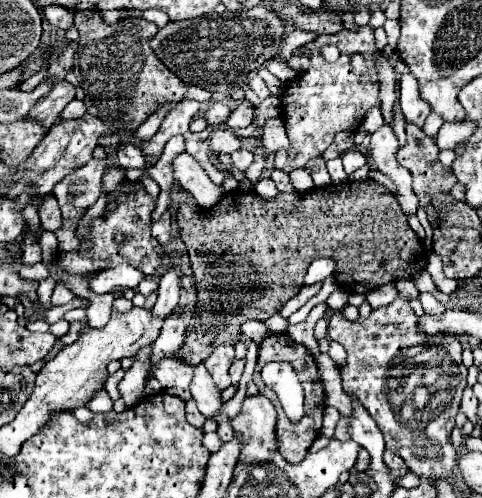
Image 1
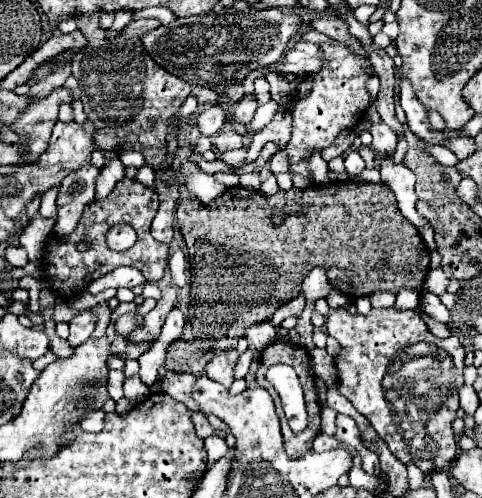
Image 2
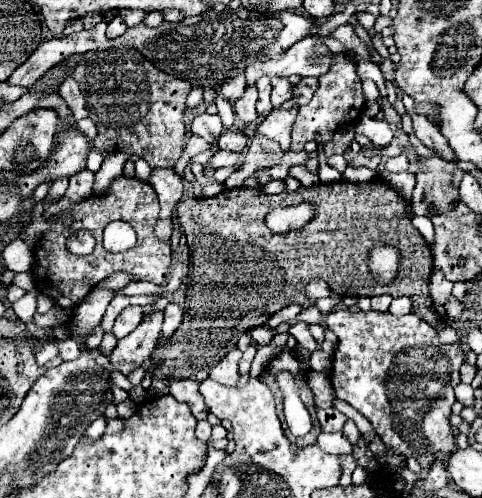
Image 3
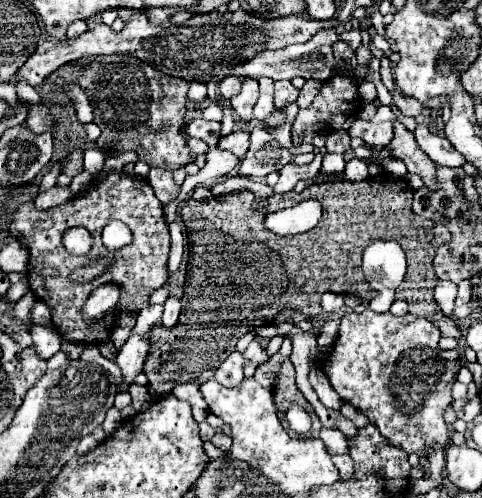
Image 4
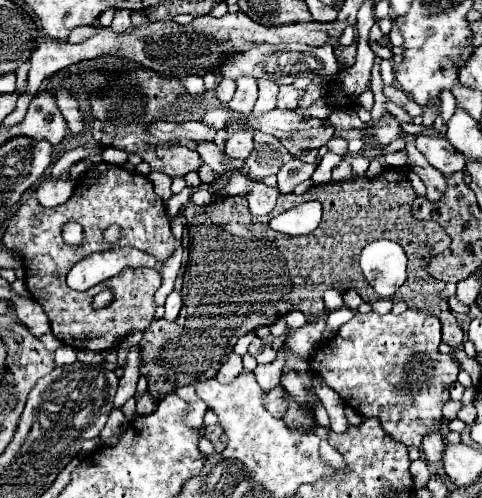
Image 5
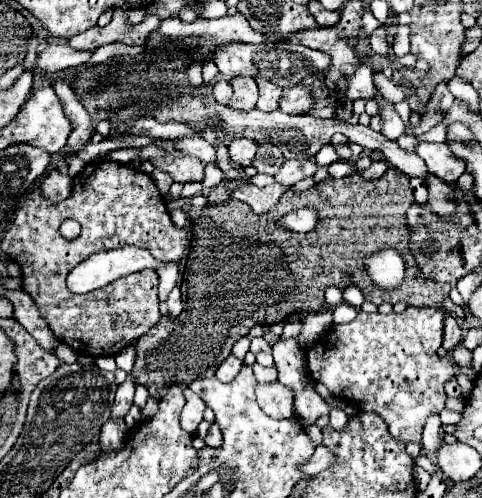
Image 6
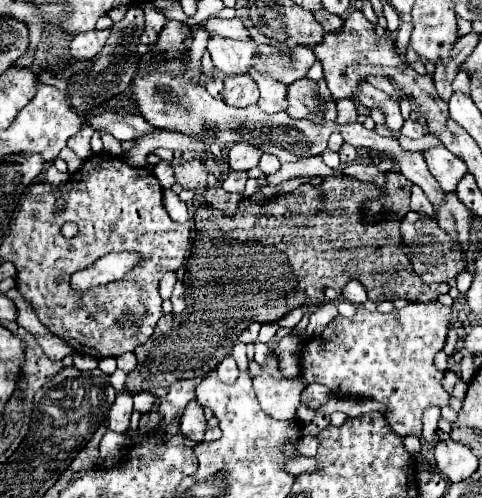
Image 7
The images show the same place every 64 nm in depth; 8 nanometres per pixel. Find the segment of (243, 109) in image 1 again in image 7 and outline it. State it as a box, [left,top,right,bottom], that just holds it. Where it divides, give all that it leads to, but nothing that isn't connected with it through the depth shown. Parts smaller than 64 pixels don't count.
[224,76,256,108]

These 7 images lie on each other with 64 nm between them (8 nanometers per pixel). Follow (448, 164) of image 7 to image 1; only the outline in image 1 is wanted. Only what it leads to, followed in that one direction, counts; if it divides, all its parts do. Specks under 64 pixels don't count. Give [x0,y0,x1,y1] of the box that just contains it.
[400,72,432,126]

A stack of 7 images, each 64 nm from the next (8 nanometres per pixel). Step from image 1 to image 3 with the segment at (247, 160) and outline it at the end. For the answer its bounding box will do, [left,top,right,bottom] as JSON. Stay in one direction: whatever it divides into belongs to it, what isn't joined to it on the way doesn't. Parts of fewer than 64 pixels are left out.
[210,150,242,168]

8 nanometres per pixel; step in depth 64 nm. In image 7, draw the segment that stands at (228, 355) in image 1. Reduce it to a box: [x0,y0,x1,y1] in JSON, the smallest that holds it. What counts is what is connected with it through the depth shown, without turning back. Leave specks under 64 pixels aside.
[216,356,240,384]

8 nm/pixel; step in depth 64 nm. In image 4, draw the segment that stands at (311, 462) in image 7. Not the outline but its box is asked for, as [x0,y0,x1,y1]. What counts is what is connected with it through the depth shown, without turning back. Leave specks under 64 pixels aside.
[331,455,354,482]

